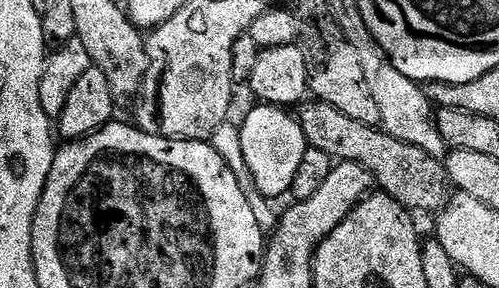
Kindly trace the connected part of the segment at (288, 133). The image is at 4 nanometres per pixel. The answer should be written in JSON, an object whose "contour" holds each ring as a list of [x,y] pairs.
{"contour":[[[257,103],[255,107],[249,110],[248,117],[239,125],[246,165],[262,195],[267,198],[287,197],[292,191],[294,174],[298,174],[302,154],[306,154],[308,149],[308,139],[299,119],[291,111],[270,104]]]}

